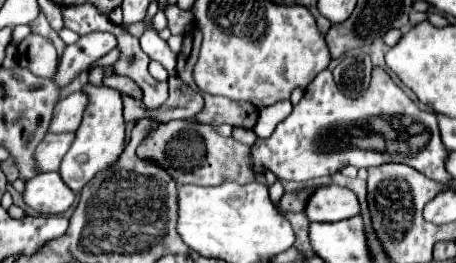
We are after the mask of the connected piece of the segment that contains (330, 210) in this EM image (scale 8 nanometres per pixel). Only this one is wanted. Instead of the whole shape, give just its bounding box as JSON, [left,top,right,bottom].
[306,185,360,223]

